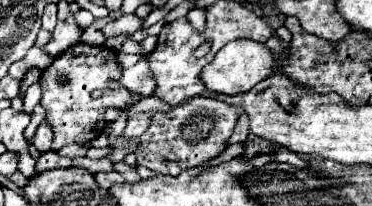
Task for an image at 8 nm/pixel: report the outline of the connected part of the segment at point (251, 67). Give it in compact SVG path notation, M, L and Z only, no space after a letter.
M233 41L233 43L227 43L215 55L215 61L211 61L207 65L207 69L201 71L201 75L203 75L201 79L205 81L209 91L227 93L227 95L239 95L239 93L245 93L245 91L253 89L259 81L271 77L273 69L275 69L275 61L277 61L277 55L269 47L265 47L263 43L257 43L257 41Z

